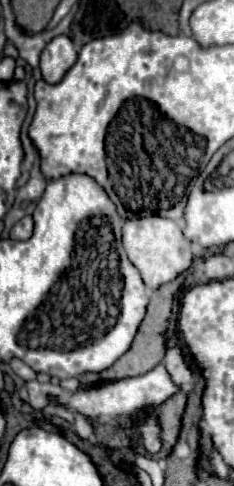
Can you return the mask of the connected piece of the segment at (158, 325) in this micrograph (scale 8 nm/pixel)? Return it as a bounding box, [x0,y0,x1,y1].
[122,280,182,376]

